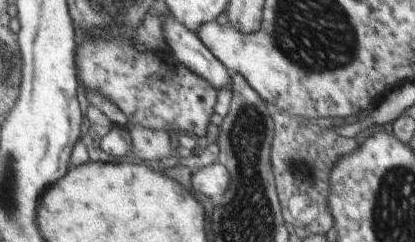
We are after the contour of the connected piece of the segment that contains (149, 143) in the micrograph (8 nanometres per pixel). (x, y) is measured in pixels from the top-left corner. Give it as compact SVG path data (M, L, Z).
M126 121L123 125L132 135L132 153L138 161L155 161L170 156L168 133L162 129L148 129Z

